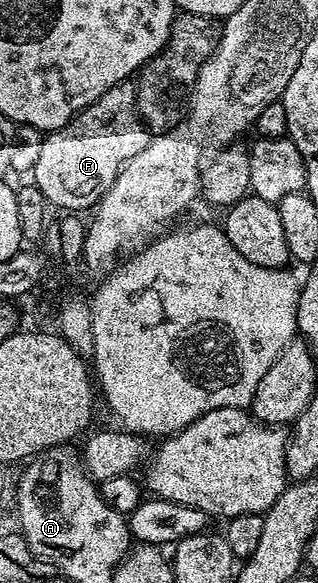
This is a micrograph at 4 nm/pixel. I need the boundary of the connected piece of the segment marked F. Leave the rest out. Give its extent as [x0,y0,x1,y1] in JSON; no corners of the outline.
[31,82,150,212]

